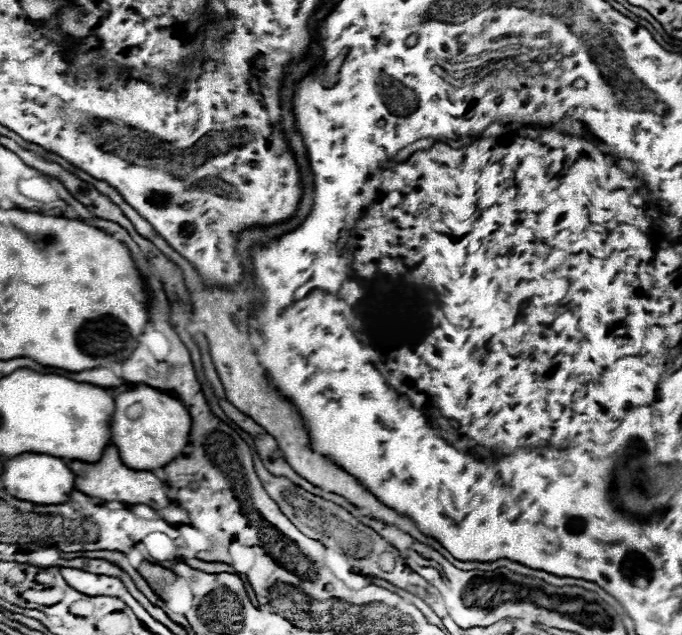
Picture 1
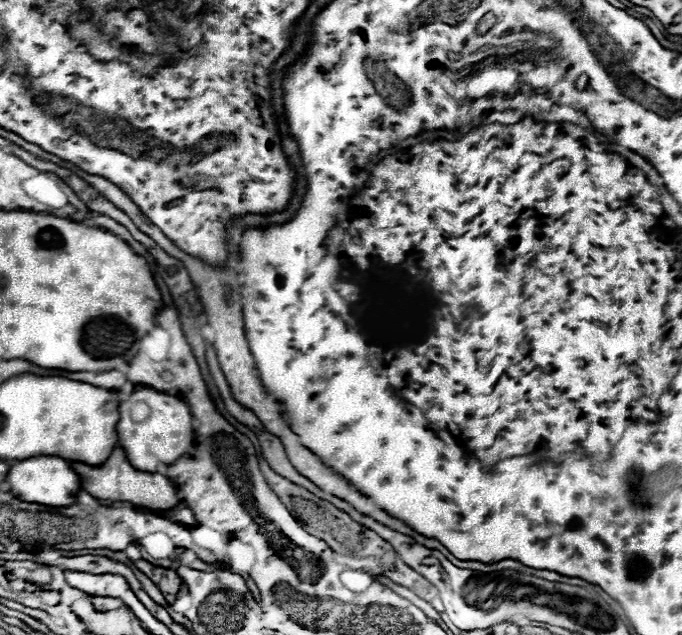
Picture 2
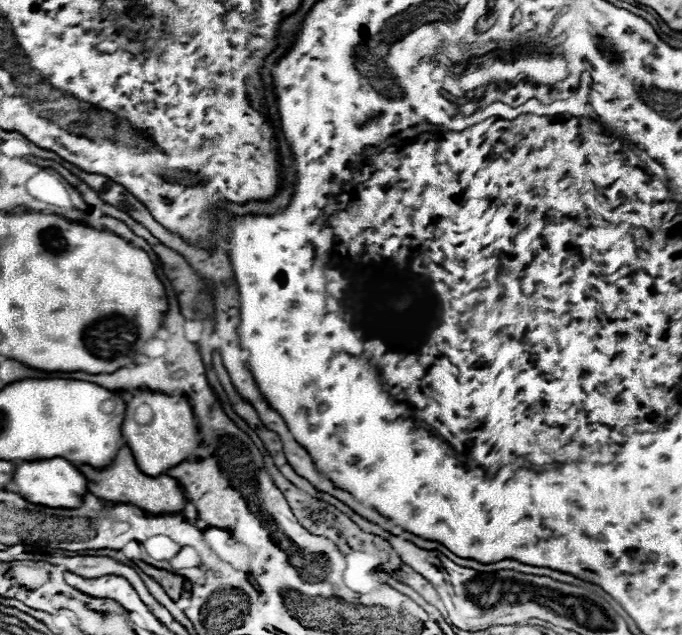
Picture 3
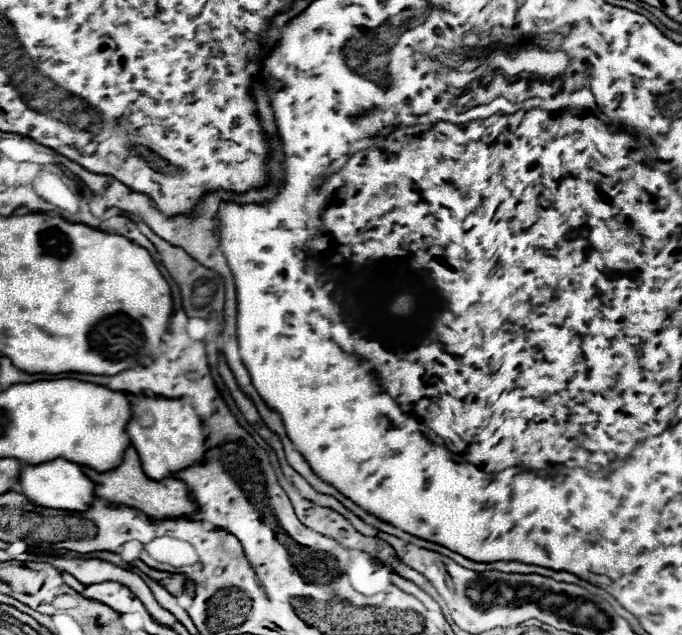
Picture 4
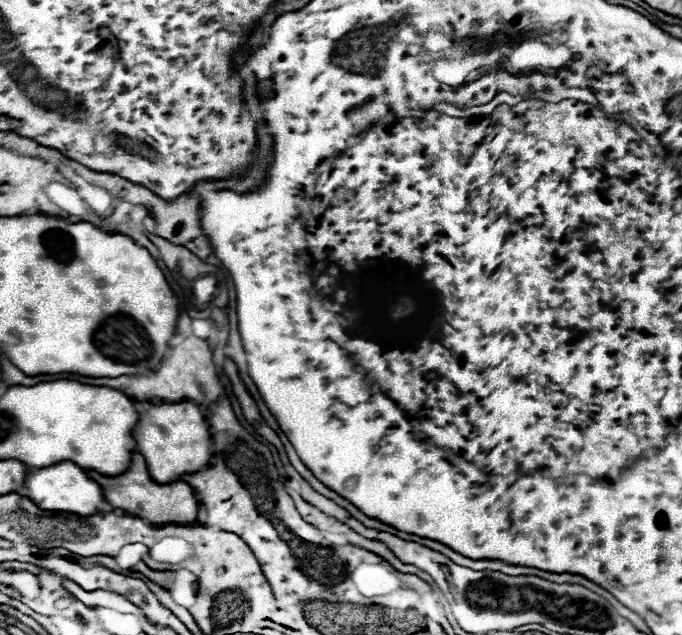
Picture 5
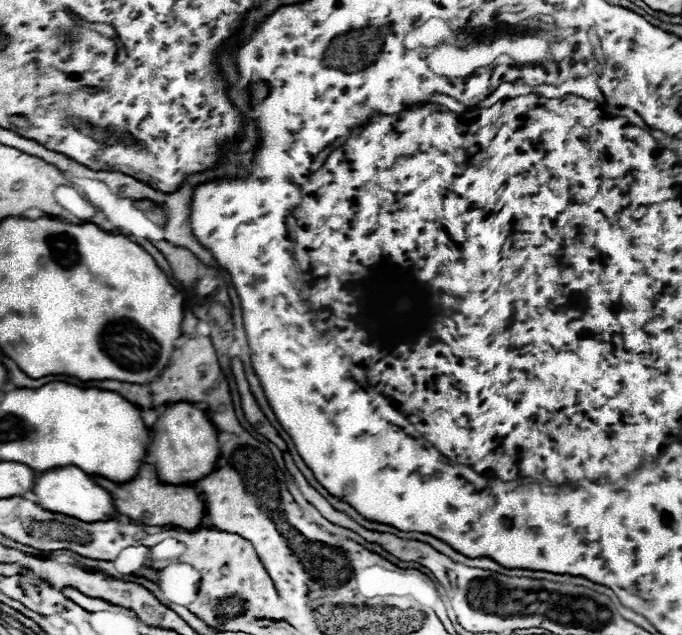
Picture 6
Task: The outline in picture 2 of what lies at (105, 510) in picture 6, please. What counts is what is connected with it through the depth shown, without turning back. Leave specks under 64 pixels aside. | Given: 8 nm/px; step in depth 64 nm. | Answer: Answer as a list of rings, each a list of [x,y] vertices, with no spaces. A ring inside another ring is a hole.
[[[36,456],[14,462],[10,466],[6,482],[10,484],[10,492],[24,502],[36,502],[44,506],[60,506],[60,504],[76,504],[76,494],[80,488],[80,476],[72,472],[72,466],[58,456]]]

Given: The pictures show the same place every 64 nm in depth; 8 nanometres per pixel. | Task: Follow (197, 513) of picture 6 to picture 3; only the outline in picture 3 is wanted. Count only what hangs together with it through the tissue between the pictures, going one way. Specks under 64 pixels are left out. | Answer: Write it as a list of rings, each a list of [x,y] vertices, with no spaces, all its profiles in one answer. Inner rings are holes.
[[[122,446],[114,464],[110,468],[104,468],[104,470],[96,470],[88,464],[78,464],[78,470],[86,476],[88,480],[88,490],[98,496],[98,498],[104,498],[104,500],[110,500],[110,502],[124,502],[124,504],[134,504],[154,516],[160,516],[160,514],[178,514],[178,512],[184,512],[188,500],[184,496],[184,488],[180,488],[180,484],[176,480],[172,480],[170,476],[146,476],[134,462],[134,456],[132,456],[132,450],[128,446]]]

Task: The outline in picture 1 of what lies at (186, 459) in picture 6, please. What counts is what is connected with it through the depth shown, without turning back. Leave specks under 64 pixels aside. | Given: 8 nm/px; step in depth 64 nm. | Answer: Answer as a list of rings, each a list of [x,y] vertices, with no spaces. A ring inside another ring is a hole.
[[[140,384],[132,386],[128,392],[116,398],[116,412],[110,424],[112,444],[118,448],[122,462],[134,470],[156,470],[172,462],[174,458],[182,456],[184,448],[188,446],[190,428],[192,428],[192,418],[180,400],[156,388],[140,386]],[[136,402],[144,406],[144,412],[140,418],[132,420],[128,418],[128,408]]]

